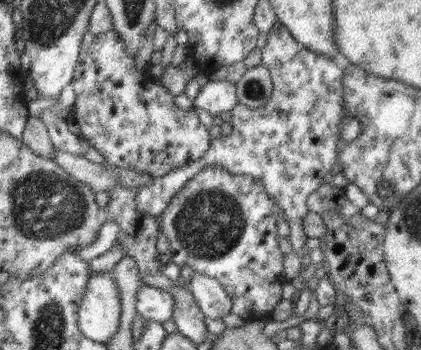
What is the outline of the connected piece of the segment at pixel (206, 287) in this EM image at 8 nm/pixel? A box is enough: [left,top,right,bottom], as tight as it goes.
[189,271,233,319]

